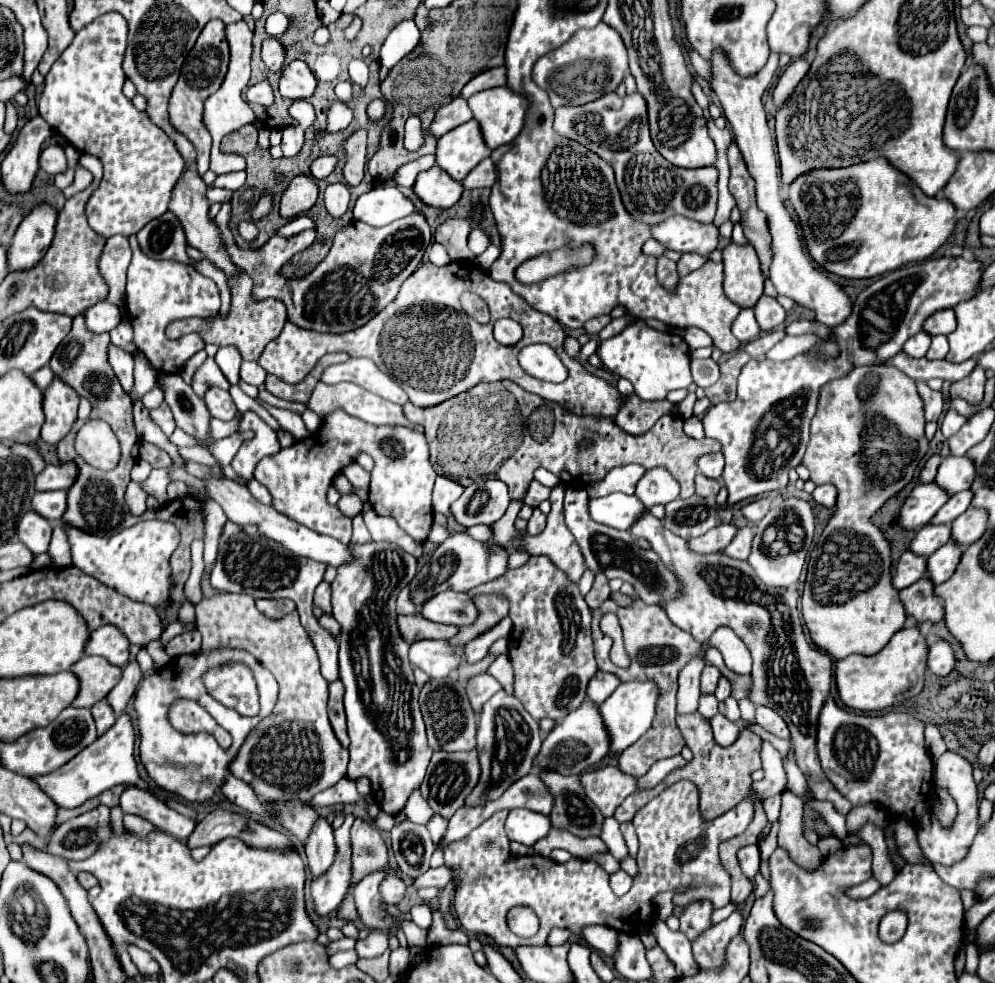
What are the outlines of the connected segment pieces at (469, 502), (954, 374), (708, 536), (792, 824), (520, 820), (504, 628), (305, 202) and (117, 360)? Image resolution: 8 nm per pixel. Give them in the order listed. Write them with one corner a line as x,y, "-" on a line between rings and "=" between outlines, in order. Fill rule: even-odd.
480,480
464,490
464,494
450,506
452,516
462,526
492,524
508,508
508,486
500,480
=
896,354
894,358
890,358
890,364
896,366
900,372
904,372
912,380
940,378
940,380
948,380
948,382
958,382
974,370
976,358
954,364
948,360
928,360
928,358
908,360
908,356
904,356
904,354
=
718,524
716,528
708,530
706,534
698,536
698,538
690,538
688,540
688,550
696,552
696,554
710,554
710,552
718,552
724,546
730,544
730,540
736,536
738,528
732,524
=
790,790
782,794
782,810
780,810
780,830
778,830
778,846
788,852
788,856
806,870
816,870
822,864
822,854
816,846
810,846
802,831
802,800
794,796
=
526,808
510,810
506,818
508,838
520,844
526,844
526,846
534,846
538,840
546,838
550,830
552,830
550,816
544,816
544,814
526,810
=
506,616
504,620
500,620
496,626
492,626
488,632
482,632
480,636
476,636
474,640
470,640
464,648
465,661
468,664
474,664
486,656
490,646
502,638
502,636
510,636
510,628
512,628
512,620
510,616
=
296,176
292,178
290,186
282,194
280,200
280,216
282,218
296,218
298,214
308,212
316,203
319,189
310,176
=
110,344
108,346
108,362
110,362
112,370
116,372
122,388
126,392
132,392
132,388
134,388
134,384
132,384
132,380
134,380
134,376
132,376
132,372
134,372
134,358
132,358
132,354
126,352
124,348
118,348
118,346

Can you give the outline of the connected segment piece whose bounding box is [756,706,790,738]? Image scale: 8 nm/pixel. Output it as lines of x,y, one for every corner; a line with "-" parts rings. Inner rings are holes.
756,706
756,720
772,734
780,736
780,738
790,738
790,732
788,732
788,726
786,722
768,706

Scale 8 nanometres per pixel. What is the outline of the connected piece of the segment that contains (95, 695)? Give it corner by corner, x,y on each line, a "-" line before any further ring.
84,656
76,664
72,664
70,672
78,678
80,690
74,698
72,706
78,708
90,708
98,700
106,698
110,688
116,686
120,680
120,668
110,666
104,658
98,656

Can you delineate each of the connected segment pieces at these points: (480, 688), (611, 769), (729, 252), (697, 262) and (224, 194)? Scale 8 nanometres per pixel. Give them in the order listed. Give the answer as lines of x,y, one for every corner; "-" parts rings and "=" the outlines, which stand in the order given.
480,674
480,676
474,676
472,680
468,680
466,684
466,692
468,692
468,698
470,698
470,704
472,704
472,710
476,712
476,716
480,714
480,708
484,706
484,702
496,694
498,690
502,690
500,682
490,676
490,674
=
602,766
590,772
582,772
580,780
586,796
600,808
606,818
614,816
624,798
636,792
636,778
624,774
616,766
=
730,242
722,250
724,292
740,308
752,308
764,292
764,276
750,244
=
686,252
686,254
682,254
682,258
678,260
678,274
680,274
680,276
686,276
688,272
700,268
704,262
706,262
706,258
704,258
702,254
=
208,188
206,192
206,197
211,205
228,202
231,200
232,195
233,191
224,188

